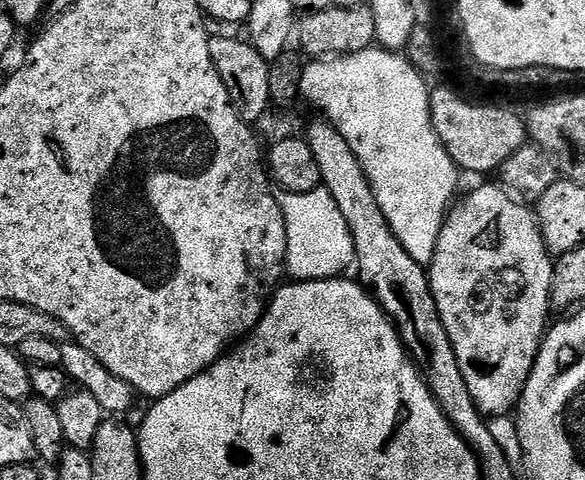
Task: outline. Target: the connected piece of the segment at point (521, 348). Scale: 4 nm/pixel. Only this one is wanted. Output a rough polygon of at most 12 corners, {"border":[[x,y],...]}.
{"border":[[474,188],[428,271],[470,397],[515,412],[550,323],[533,208]]}

